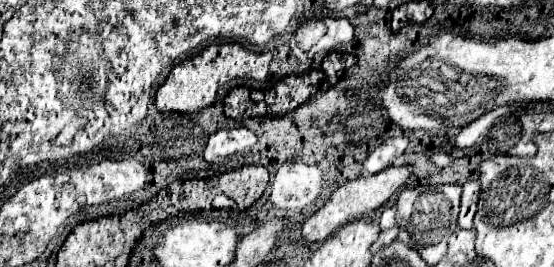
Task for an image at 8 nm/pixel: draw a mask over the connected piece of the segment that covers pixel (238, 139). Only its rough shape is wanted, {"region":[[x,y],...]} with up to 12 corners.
{"region":[[248,128],[218,130],[210,136],[204,160],[214,162],[256,144]]}

